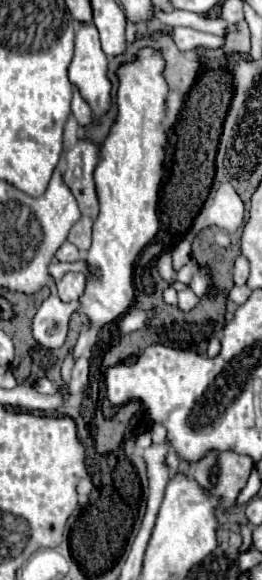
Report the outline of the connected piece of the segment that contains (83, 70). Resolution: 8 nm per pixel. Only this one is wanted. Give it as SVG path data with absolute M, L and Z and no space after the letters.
M79 22L75 32L75 56L69 64L69 80L89 102L95 116L109 110L111 82L107 78L107 56L101 50L93 22Z

